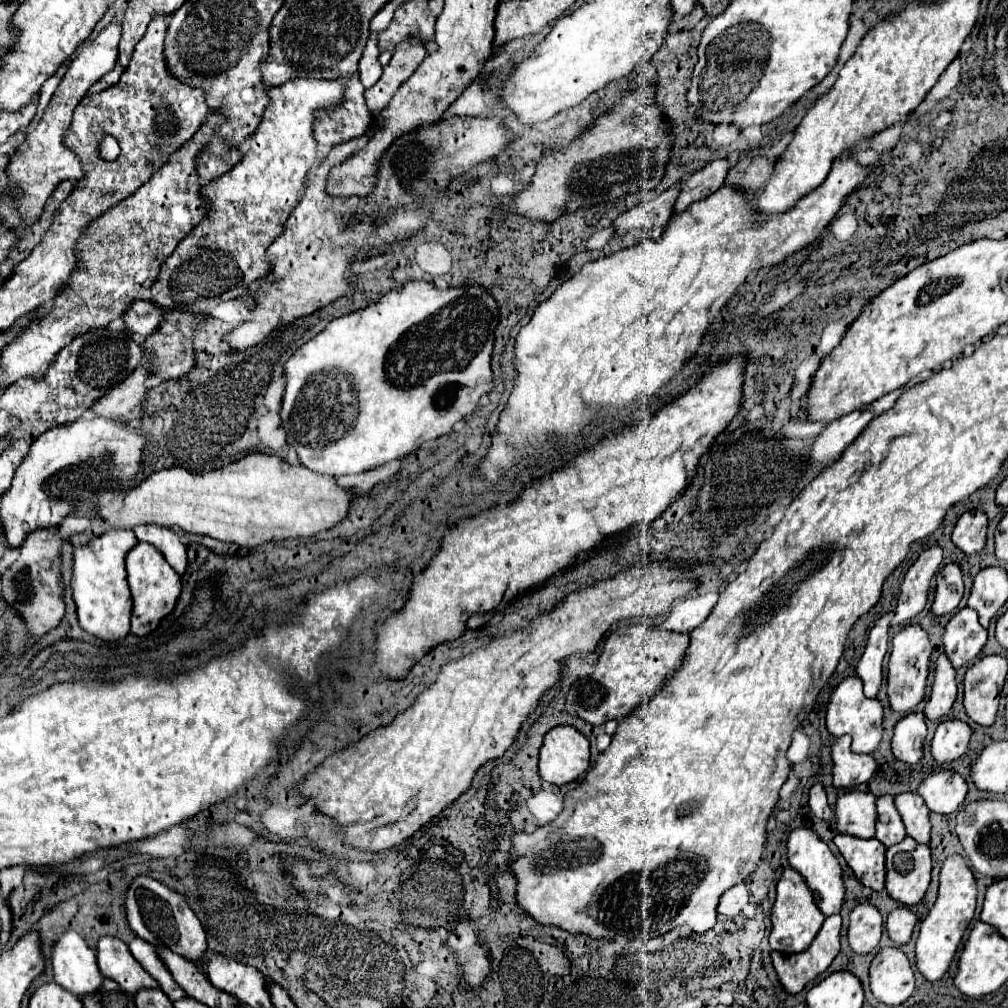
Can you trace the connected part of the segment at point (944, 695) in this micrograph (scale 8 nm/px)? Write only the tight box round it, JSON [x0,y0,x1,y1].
[924,654,956,720]

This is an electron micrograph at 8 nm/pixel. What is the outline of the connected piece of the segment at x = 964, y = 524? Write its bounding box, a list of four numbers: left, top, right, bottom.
[952,510,988,554]

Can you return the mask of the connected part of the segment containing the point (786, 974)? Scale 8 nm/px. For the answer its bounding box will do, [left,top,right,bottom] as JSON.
[772,916,840,994]

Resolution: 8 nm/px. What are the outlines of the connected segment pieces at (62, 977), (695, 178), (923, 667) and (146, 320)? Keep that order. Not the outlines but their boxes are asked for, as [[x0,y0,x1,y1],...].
[[52,928,102,996],[674,160,728,214],[888,624,934,712],[124,300,164,336]]

